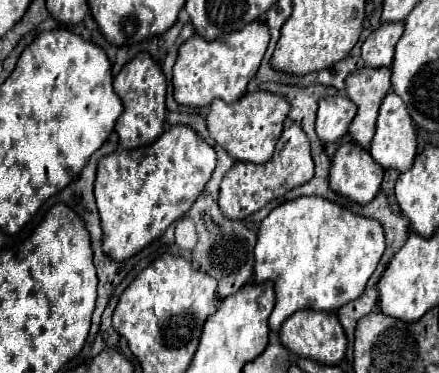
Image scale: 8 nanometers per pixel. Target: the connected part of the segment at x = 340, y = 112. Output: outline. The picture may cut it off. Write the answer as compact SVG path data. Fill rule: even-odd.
M333 95L319 101L317 111L317 135L323 143L341 141L347 135L347 129L357 113L357 105L345 95Z

